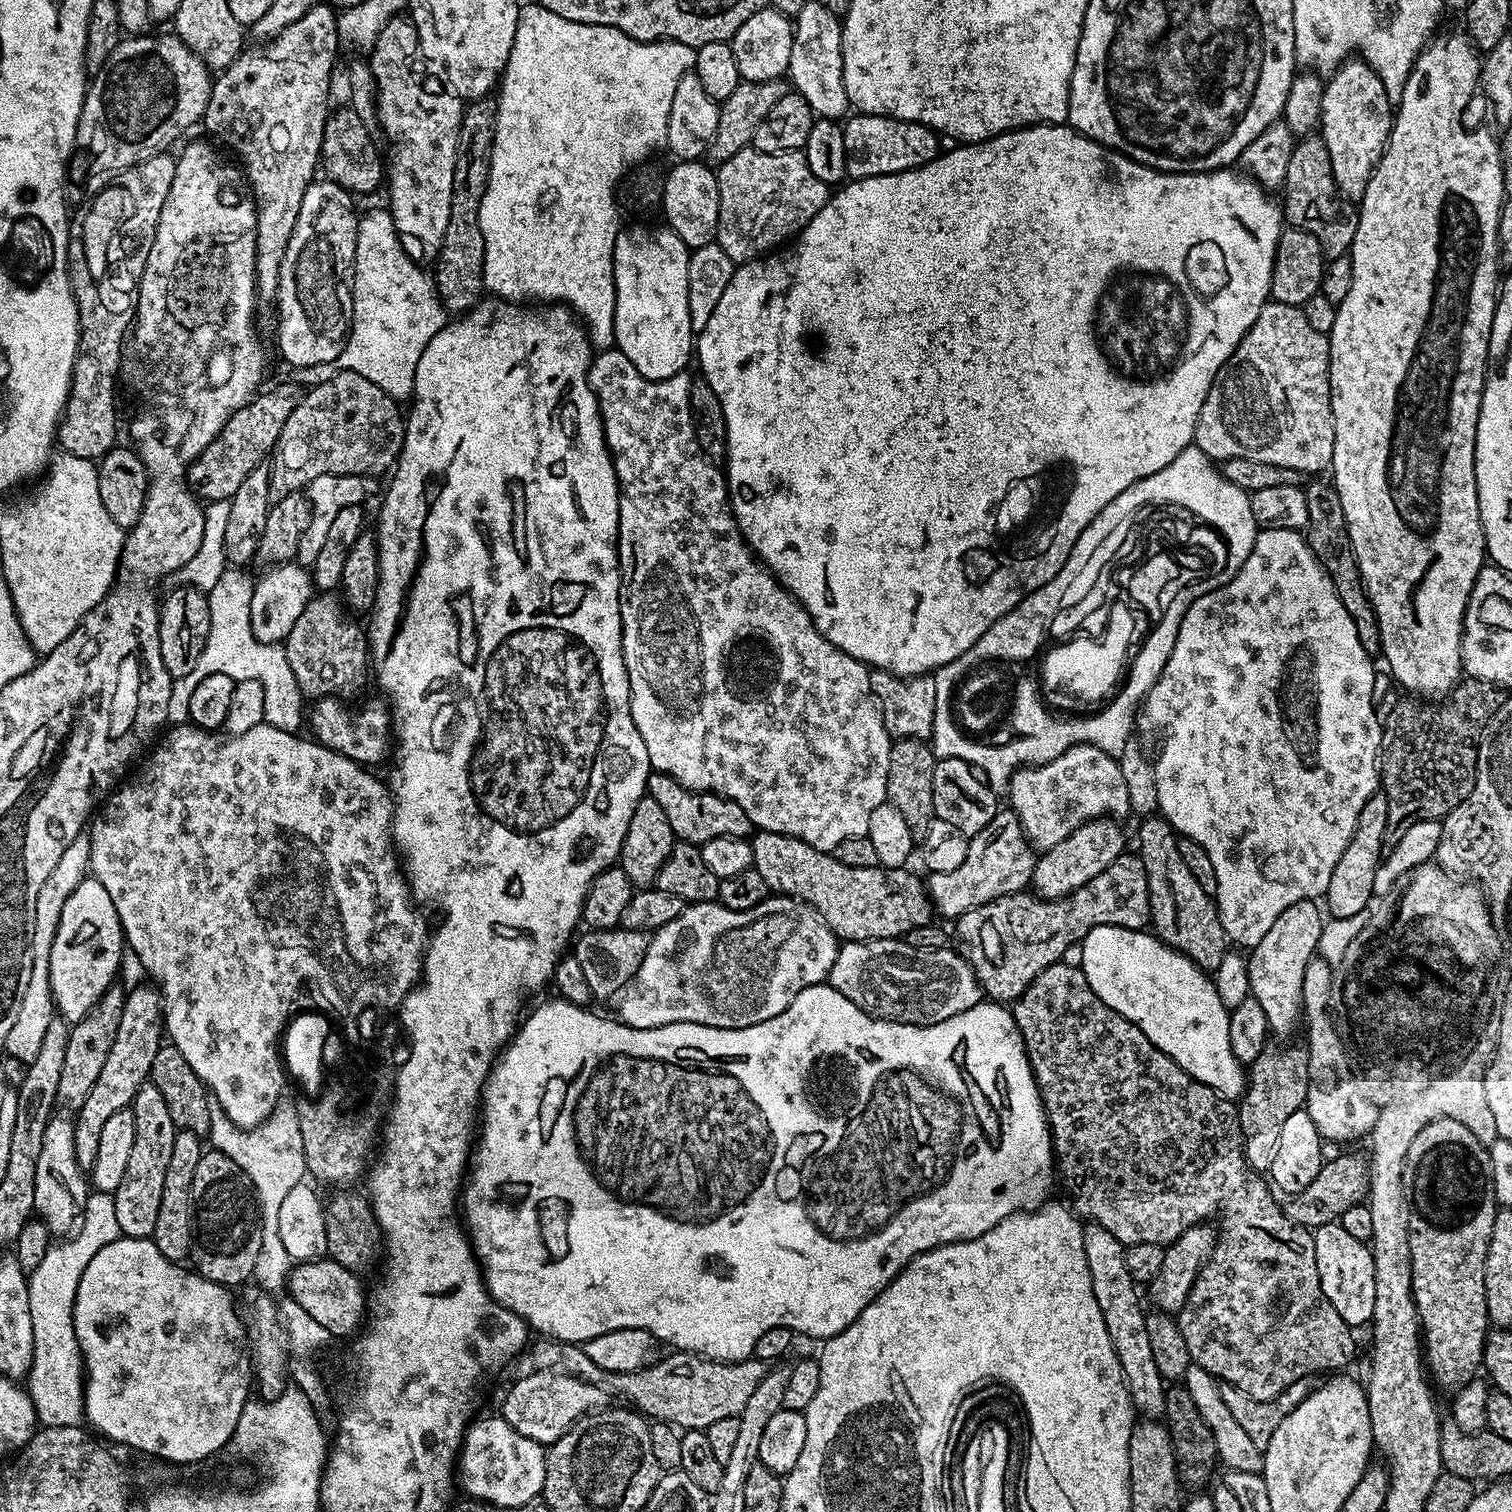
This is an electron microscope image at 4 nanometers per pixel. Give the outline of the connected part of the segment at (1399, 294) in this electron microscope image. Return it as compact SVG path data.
M1463 31L1444 32L1433 35L1428 45L1420 52L1420 56L1414 62L1412 72L1406 78L1406 86L1402 90L1400 99L1394 108L1392 117L1392 133L1388 135L1388 145L1384 147L1382 158L1370 178L1370 186L1366 186L1366 194L1358 202L1358 230L1354 234L1354 242L1350 249L1352 257L1352 281L1350 282L1350 294L1340 303L1336 309L1334 318L1334 330L1328 337L1328 353L1330 354L1330 398L1332 399L1332 421L1334 422L1334 454L1330 465L1331 483L1336 486L1338 498L1342 498L1342 514L1346 518L1348 527L1348 537L1354 550L1354 558L1358 562L1360 577L1364 583L1366 594L1372 603L1372 609L1378 622L1380 631L1380 652L1384 660L1388 663L1388 668L1392 671L1392 676L1405 688L1405 693L1411 694L1416 698L1423 698L1428 702L1436 702L1441 698L1447 697L1452 689L1456 687L1462 676L1462 665L1460 662L1460 639L1464 633L1464 611L1468 605L1468 599L1472 593L1474 582L1478 578L1480 569L1486 564L1486 549L1484 547L1484 527L1480 521L1480 507L1478 506L1478 490L1476 489L1476 431L1478 430L1478 418L1480 417L1480 403L1484 393L1484 377L1488 370L1488 343L1490 342L1490 330L1494 322L1496 313L1496 301L1498 299L1498 285L1502 280L1502 265L1500 263L1500 247L1498 246L1498 218L1506 199L1504 191L1504 163L1500 161L1500 144L1488 132L1467 132L1460 119L1464 116L1464 111L1468 108L1468 103L1472 100L1472 92L1477 91L1480 83L1480 62L1481 57L1477 49L1473 48L1471 40Z

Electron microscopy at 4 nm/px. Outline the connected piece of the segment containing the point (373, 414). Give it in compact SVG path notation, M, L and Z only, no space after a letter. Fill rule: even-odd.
M336 372L334 378L326 378L320 384L311 385L305 391L302 402L294 409L294 414L286 418L286 426L282 426L282 434L276 447L272 450L270 467L270 498L273 502L286 498L286 494L307 489L314 478L322 478L322 474L338 474L339 476L379 477L379 472L387 473L400 458L404 449L404 429L406 416L401 405L382 386L374 386L370 378L362 378L362 374L353 372Z

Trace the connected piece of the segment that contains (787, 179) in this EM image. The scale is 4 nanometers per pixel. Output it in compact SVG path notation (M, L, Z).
M754 147L743 148L734 154L726 163L715 169L718 182L718 230L715 243L730 254L734 262L759 260L765 254L779 249L785 242L791 241L797 232L800 232L826 206L830 195L829 185L810 171L810 162L806 162L803 151L779 152L766 154Z

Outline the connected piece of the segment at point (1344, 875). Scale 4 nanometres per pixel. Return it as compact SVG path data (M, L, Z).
M1378 790L1362 806L1362 814L1358 814L1358 822L1346 850L1342 850L1342 858L1338 858L1338 866L1334 866L1334 874L1330 874L1330 886L1326 893L1328 908L1327 915L1334 919L1350 918L1359 911L1367 909L1374 900L1374 874L1378 870L1382 853L1386 845L1386 818L1388 817L1388 803L1386 793Z

